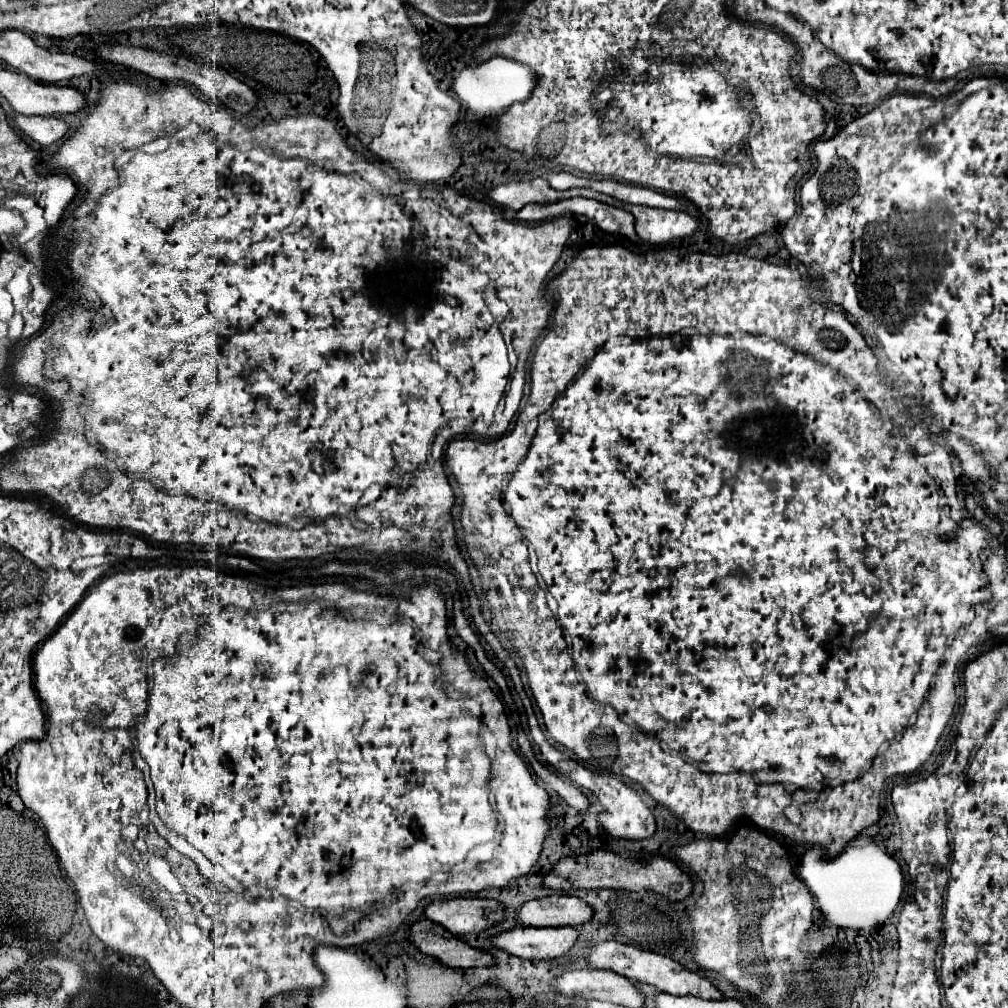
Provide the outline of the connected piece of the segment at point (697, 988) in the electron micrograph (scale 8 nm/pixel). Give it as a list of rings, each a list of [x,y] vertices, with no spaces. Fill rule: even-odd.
[[[605,941],[605,943],[599,943],[597,947],[593,947],[589,963],[595,969],[611,969],[611,971],[615,971],[615,973],[619,973],[619,975],[623,975],[623,977],[627,977],[631,981],[653,985],[659,991],[669,993],[669,995],[693,995],[693,997],[713,999],[713,1001],[725,999],[723,993],[711,981],[707,981],[705,977],[701,977],[697,973],[691,973],[681,963],[677,963],[677,961],[665,957],[665,955],[659,955],[659,953],[653,953],[653,951],[635,949],[631,945],[623,945],[623,943],[617,943],[617,941]]]

